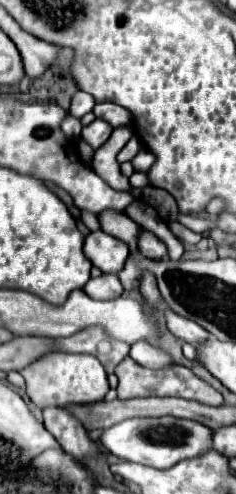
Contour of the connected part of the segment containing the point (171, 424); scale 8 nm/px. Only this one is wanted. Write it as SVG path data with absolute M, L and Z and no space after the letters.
M173 416L129 418L105 430L101 436L101 444L117 458L165 470L165 468L175 466L179 460L195 458L207 452L211 448L211 428L195 420L181 420Z

